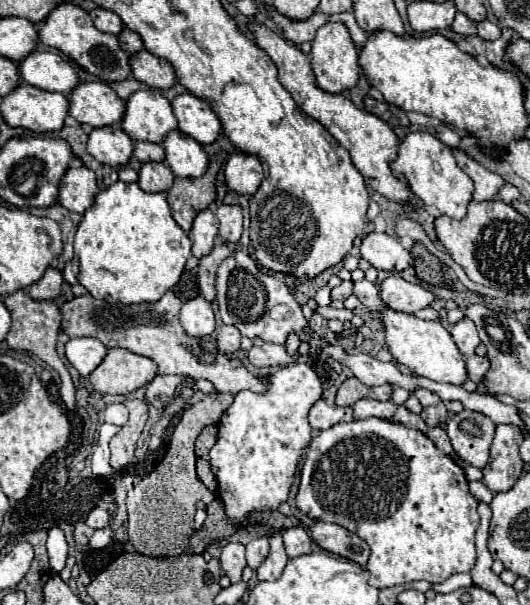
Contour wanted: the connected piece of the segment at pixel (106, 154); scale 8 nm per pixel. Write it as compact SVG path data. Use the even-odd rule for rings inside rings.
M120 125L94 129L86 147L94 159L112 167L126 165L134 153L134 141L124 133Z

